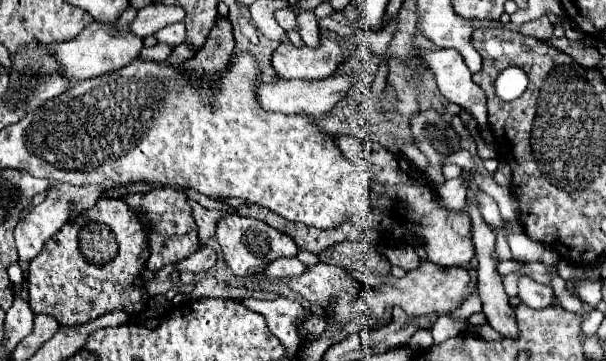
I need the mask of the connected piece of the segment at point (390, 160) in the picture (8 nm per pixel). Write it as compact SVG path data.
M348 134L332 136L332 140L342 150L342 156L348 162L364 162L366 164L366 170L370 176L370 186L372 186L370 200L374 204L374 202L382 202L382 198L386 198L386 206L372 206L366 214L366 220L358 226L356 226L356 222L348 220L348 222L338 224L338 228L330 228L330 230L318 230L318 228L304 226L300 222L282 220L272 210L256 206L256 204L244 204L244 206L236 208L236 214L268 222L272 228L292 236L300 250L308 250L314 254L320 254L328 246L344 242L344 240L380 242L382 234L388 232L388 228L390 228L390 240L396 240L396 242L410 240L410 238L422 240L422 246L426 248L428 260L434 264L466 266L474 258L474 244L470 240L470 234L472 234L470 216L466 212L454 212L454 210L446 210L446 208L438 206L436 204L436 190L432 192L432 188L424 182L422 172L418 168L414 168L406 158L396 156L394 152L380 146L378 142L366 142L362 138L348 136Z

